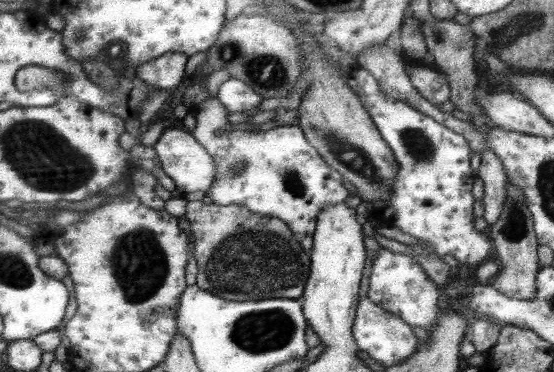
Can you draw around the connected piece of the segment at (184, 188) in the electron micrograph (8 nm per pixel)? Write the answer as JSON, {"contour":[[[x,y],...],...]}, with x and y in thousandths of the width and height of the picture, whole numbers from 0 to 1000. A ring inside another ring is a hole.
{"contour":[[[312,344],[296,352],[278,390],[292,457],[318,492],[318,508],[330,524],[357,513],[374,522],[390,478],[388,427],[350,368],[348,360],[329,355],[329,347]]]}

